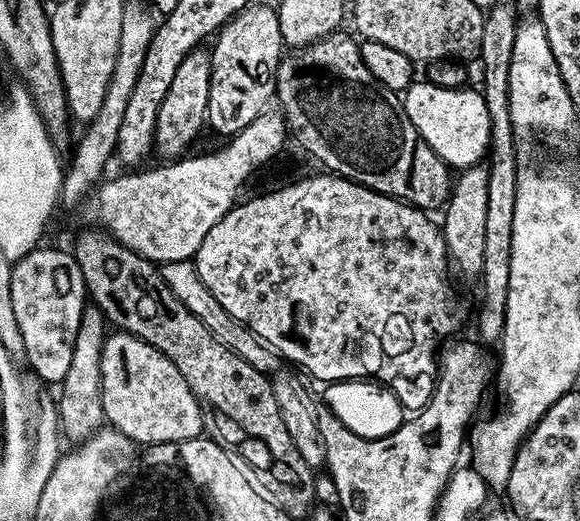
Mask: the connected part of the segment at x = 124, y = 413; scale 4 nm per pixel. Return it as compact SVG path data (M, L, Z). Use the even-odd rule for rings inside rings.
M110 333L102 346L100 357L100 377L102 378L102 414L105 422L115 431L124 433L135 445L177 445L185 439L196 439L203 434L202 404L192 393L188 381L180 377L180 369L142 339L125 333Z

